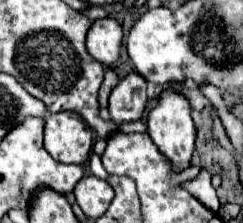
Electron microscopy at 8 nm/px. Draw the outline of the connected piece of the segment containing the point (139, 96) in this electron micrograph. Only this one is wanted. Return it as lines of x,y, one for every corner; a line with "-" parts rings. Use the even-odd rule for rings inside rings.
128,73
110,93
108,111
116,123
136,121
146,109
146,81
138,73

